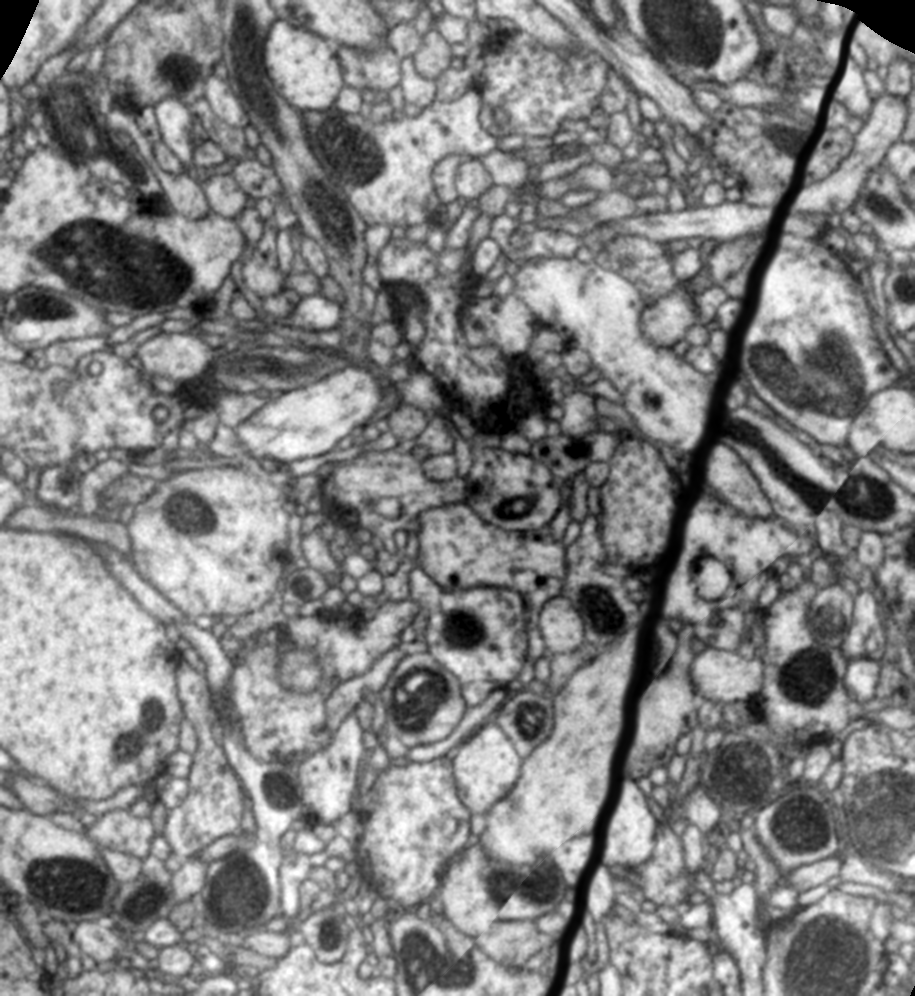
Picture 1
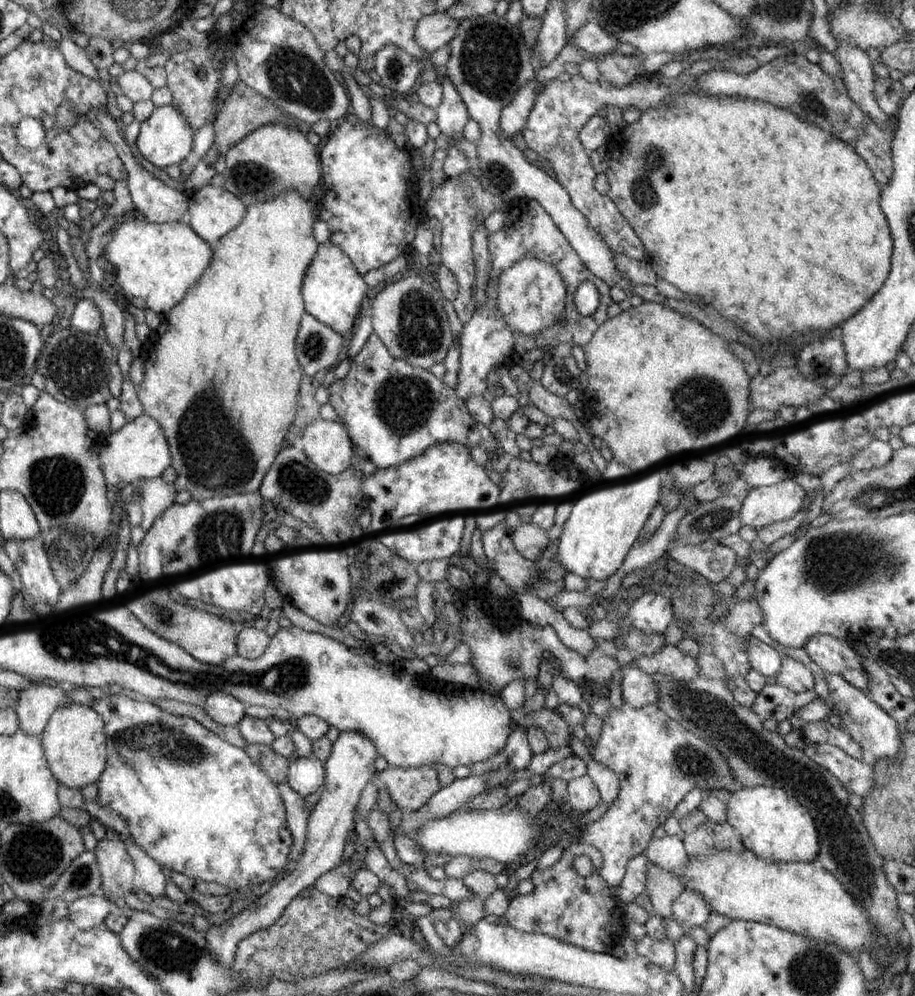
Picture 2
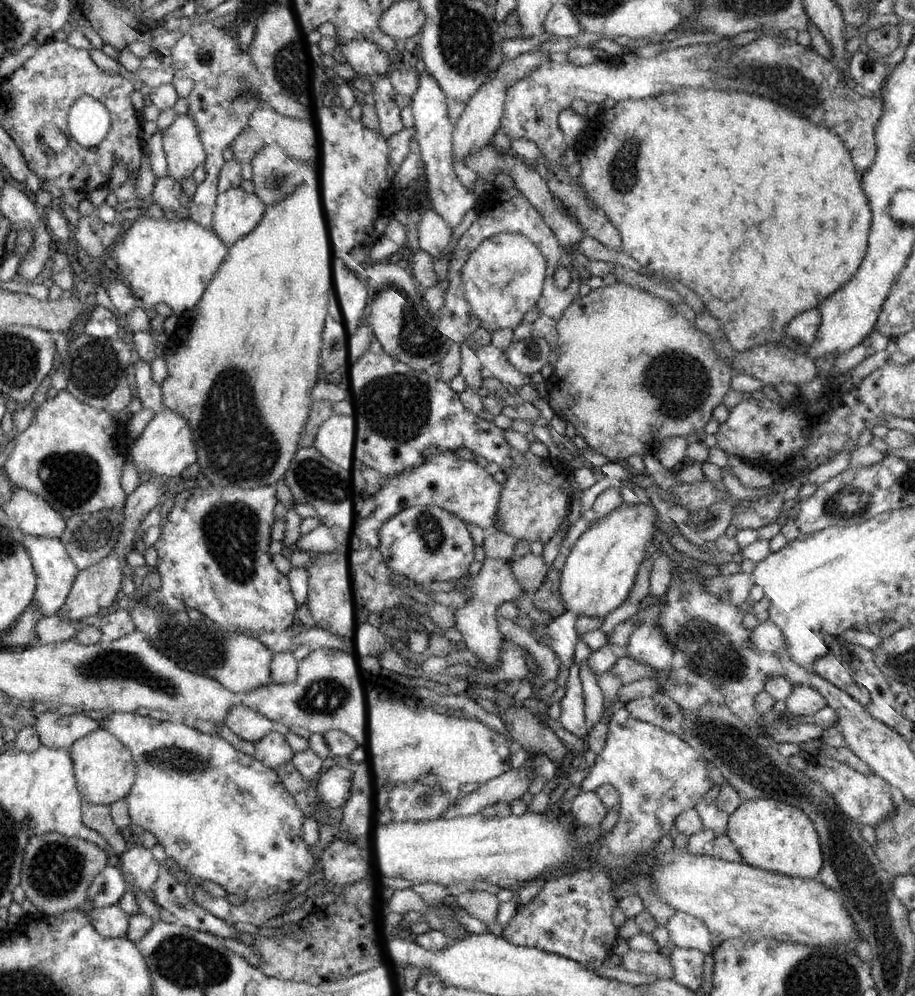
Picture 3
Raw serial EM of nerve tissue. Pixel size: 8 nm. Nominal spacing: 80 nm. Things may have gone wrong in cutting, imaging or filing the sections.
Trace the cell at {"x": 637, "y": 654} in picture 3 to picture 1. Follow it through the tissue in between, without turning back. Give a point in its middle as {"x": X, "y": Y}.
{"x": 315, "y": 312}

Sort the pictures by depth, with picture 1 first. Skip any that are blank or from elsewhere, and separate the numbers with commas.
1, 2, 3

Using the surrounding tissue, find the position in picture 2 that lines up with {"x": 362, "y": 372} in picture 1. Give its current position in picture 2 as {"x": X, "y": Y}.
{"x": 597, "y": 568}

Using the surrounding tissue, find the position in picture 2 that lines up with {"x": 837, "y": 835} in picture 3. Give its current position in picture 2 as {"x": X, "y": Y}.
{"x": 830, "y": 818}

